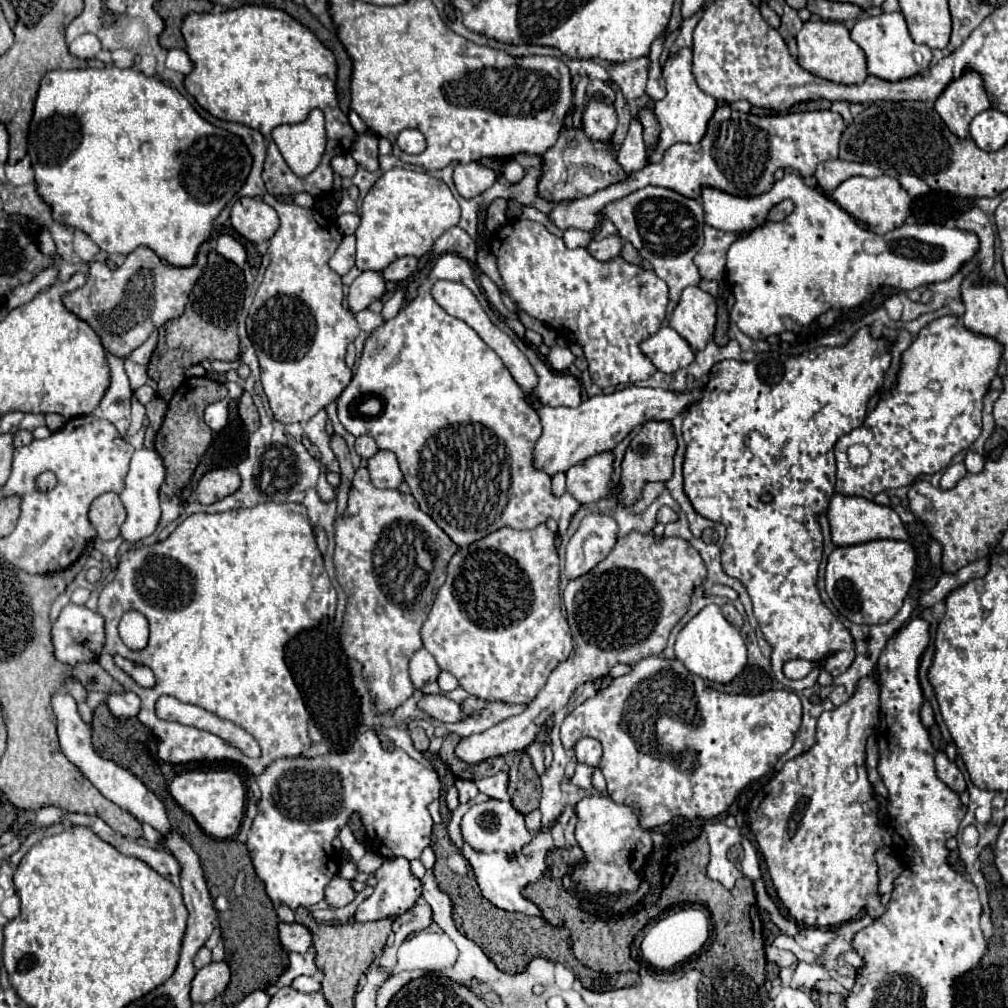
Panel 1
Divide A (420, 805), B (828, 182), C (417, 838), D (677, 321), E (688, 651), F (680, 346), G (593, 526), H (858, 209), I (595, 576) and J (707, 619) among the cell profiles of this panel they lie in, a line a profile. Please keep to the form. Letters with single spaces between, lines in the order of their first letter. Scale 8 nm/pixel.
A C
B
D
E J
F
G
H
I

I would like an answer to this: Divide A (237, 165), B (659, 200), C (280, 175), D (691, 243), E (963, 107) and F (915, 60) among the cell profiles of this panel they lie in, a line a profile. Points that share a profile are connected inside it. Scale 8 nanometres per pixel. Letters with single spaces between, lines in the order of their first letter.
A
B D
C
E
F

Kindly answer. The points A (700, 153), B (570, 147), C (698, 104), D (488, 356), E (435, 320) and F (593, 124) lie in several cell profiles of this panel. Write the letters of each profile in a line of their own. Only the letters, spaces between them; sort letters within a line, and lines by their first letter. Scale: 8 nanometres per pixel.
A
B
C
D E
F

